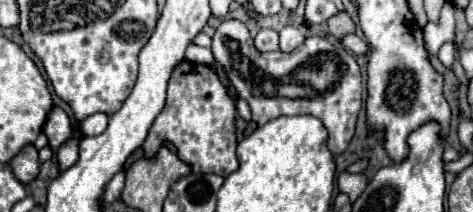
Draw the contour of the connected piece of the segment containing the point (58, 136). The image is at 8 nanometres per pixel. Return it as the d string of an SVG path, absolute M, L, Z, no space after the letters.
M54 106L52 112L50 112L50 116L48 116L48 120L46 120L46 124L44 124L44 134L48 136L50 148L56 152L56 150L58 150L62 144L66 144L66 142L70 140L70 136L72 136L70 116L68 116L62 108Z

